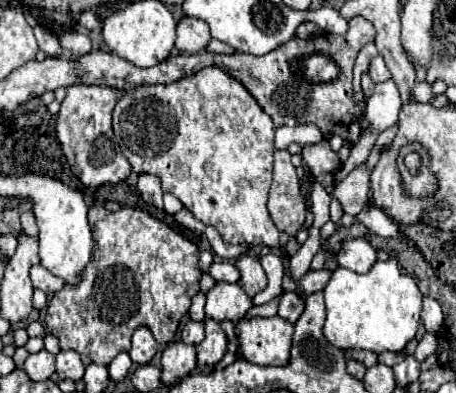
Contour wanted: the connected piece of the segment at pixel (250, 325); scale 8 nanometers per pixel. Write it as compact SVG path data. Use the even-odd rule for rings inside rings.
M275 315L269 319L241 319L235 325L237 341L241 347L243 359L255 365L279 365L289 363L293 325Z

